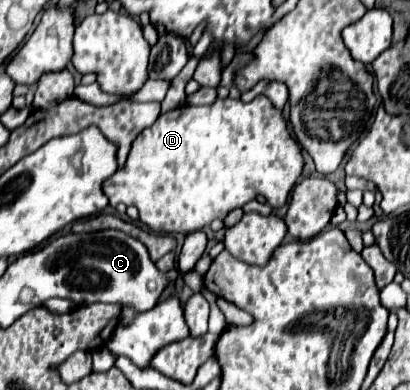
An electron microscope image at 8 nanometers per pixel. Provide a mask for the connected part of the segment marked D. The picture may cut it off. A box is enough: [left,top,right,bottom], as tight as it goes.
[105,94,303,234]

